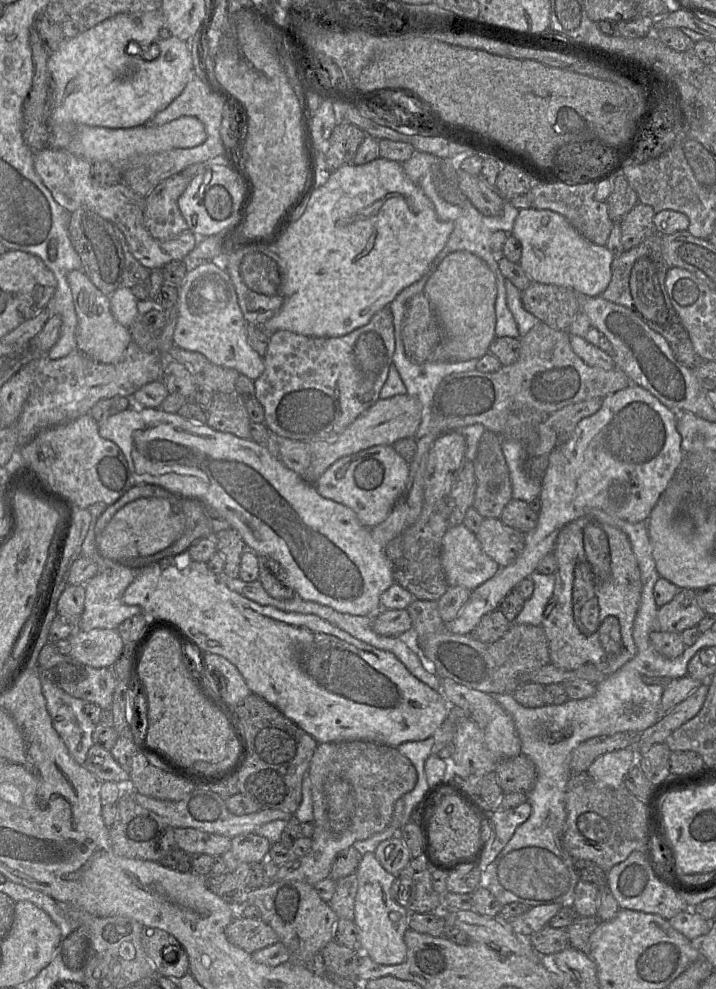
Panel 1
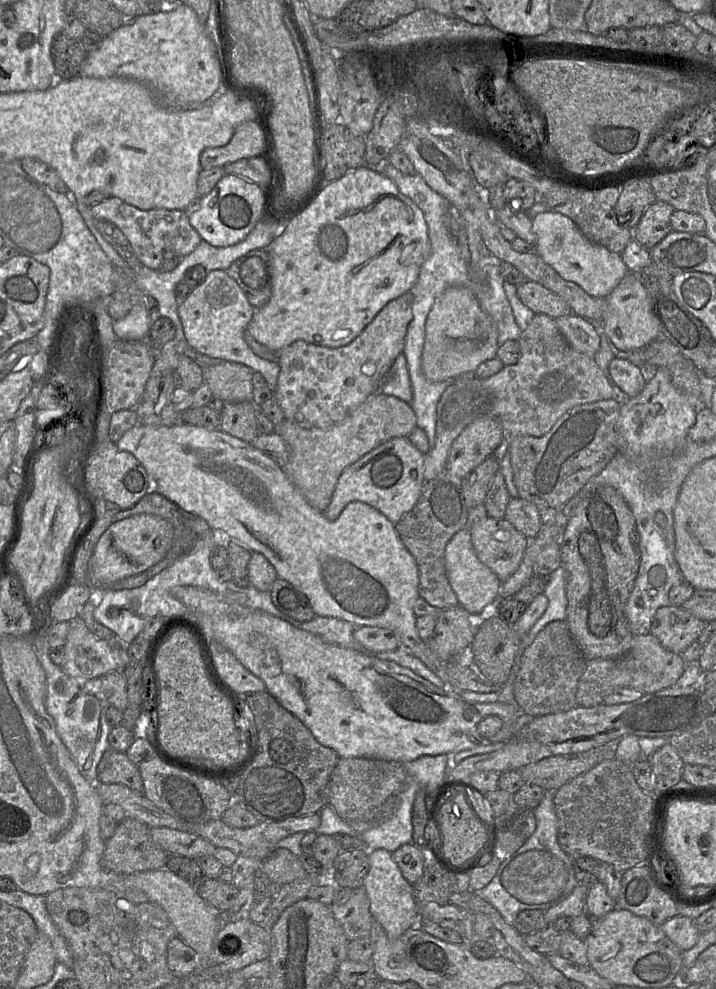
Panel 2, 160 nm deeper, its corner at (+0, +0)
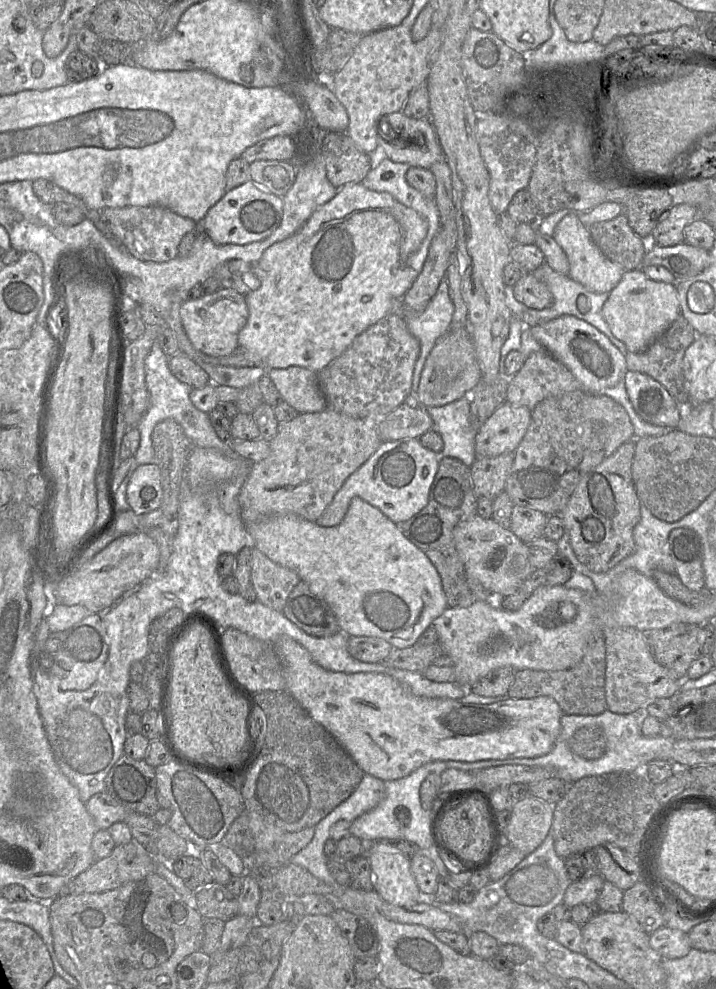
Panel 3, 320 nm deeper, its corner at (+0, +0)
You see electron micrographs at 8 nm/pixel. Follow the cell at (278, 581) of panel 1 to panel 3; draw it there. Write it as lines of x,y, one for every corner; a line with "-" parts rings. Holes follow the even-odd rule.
302,581
290,593
282,613
297,627
311,636
327,637
340,631
339,624
330,606
325,600
312,593
309,586

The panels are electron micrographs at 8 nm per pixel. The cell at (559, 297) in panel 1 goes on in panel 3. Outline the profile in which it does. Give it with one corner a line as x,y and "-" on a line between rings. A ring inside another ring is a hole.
526,273
512,289
516,300
529,309
549,308
554,301
547,285
532,273

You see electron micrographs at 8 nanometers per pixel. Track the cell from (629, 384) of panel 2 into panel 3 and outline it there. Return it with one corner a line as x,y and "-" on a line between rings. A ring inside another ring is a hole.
630,370
625,373
623,383
635,411
644,421
678,428
680,404
662,384
646,374

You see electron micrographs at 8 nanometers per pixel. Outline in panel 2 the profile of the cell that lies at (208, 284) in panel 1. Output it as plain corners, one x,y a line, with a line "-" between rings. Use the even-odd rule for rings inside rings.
223,270
209,271
204,282
178,306
185,338
195,351
211,358
242,364
260,373
274,391
280,372
279,364
255,355
244,339
254,310
236,281

